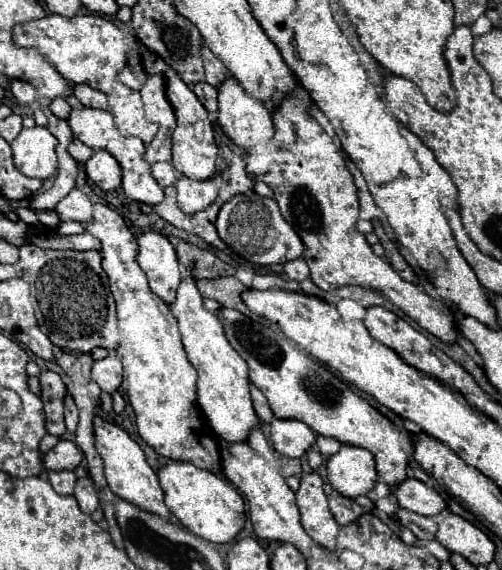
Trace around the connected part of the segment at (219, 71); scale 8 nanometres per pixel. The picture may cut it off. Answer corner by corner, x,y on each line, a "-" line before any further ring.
202,46
202,58
204,58
204,68
206,68
206,82
212,86
218,86
228,78
228,70
222,64
222,60
208,48

